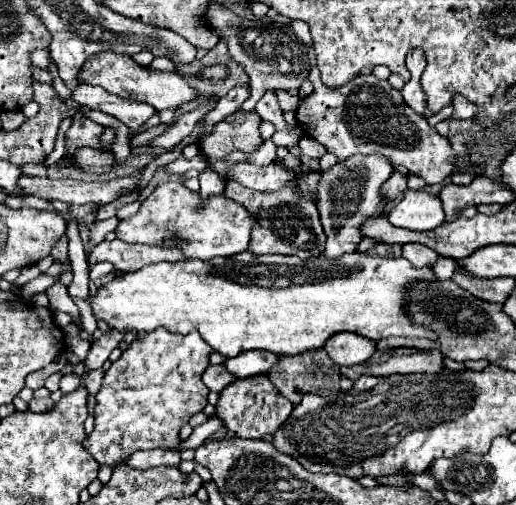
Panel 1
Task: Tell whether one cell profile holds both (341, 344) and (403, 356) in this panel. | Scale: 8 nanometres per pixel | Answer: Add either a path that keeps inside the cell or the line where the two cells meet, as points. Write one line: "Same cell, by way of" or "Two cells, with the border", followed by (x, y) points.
Two cells, with the border (340, 366), (354, 366), (365, 363), (377, 350)

